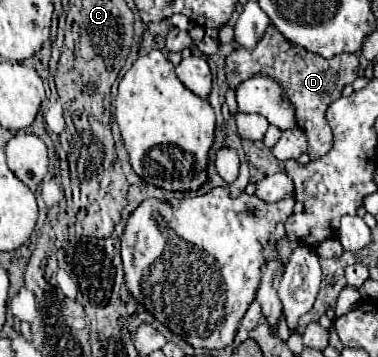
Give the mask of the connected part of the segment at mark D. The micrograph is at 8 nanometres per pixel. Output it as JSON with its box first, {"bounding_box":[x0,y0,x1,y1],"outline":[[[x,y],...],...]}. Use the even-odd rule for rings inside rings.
{"bounding_box":[226,25,358,161],"outline":[[[272,25],[266,29],[264,37],[258,41],[258,45],[248,51],[246,47],[236,47],[226,57],[226,79],[230,87],[238,87],[242,79],[248,79],[250,75],[274,75],[284,89],[288,99],[292,101],[296,109],[298,127],[308,137],[308,155],[312,161],[324,157],[332,149],[332,129],[326,121],[326,109],[332,101],[336,101],[342,95],[342,89],[352,83],[358,77],[358,57],[356,55],[336,55],[332,59],[324,59],[320,55],[310,55],[308,51],[302,51],[300,47],[288,43]]]}

